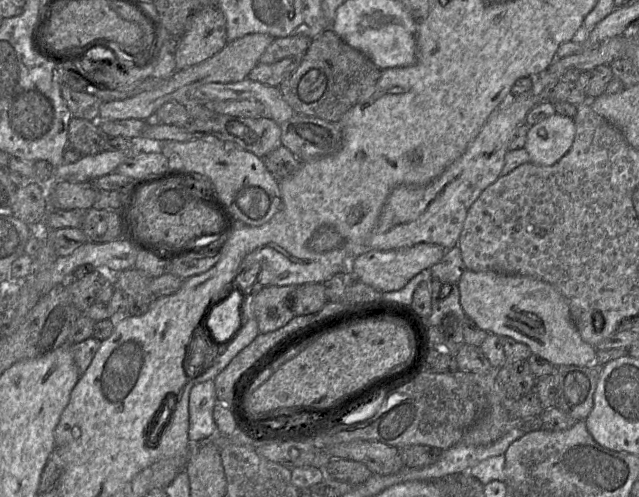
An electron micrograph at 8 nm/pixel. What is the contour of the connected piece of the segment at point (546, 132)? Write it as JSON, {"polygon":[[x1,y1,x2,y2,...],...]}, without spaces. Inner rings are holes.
{"polygon":[[558,113,530,126,524,146,530,162,540,166,557,163,570,150,575,133,574,119]]}

